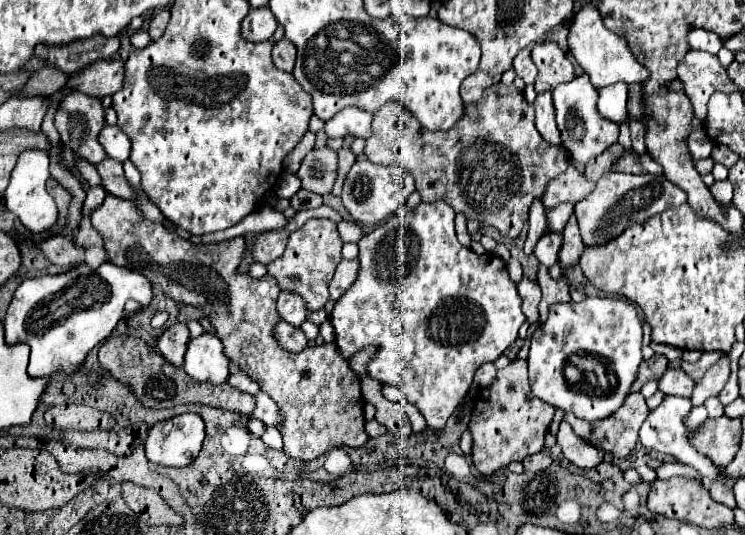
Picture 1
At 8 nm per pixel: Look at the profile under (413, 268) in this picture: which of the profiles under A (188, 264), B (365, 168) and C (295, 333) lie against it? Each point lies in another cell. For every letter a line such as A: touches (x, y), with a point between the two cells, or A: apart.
A: touches (340, 353)
B: touches (386, 219)
C: apart

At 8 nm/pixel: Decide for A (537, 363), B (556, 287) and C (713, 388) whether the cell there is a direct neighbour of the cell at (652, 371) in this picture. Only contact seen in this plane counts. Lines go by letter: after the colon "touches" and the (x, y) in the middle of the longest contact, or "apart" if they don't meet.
A: touches (637, 376)
B: apart
C: apart

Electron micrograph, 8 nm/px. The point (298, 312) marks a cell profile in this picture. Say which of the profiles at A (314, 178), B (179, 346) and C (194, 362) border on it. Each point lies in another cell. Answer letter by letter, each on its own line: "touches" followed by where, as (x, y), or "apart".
A: apart
B: apart
C: apart

